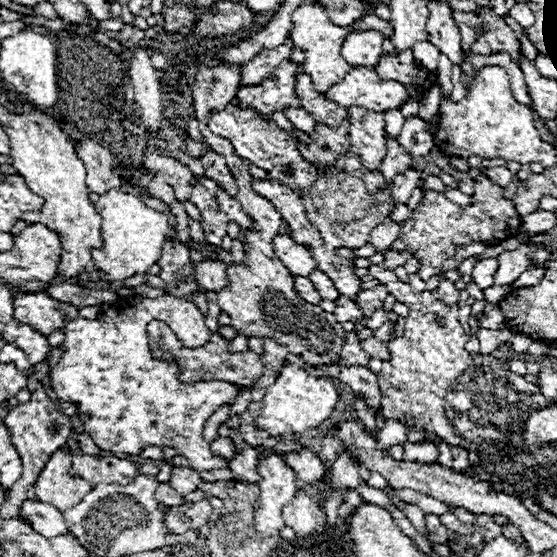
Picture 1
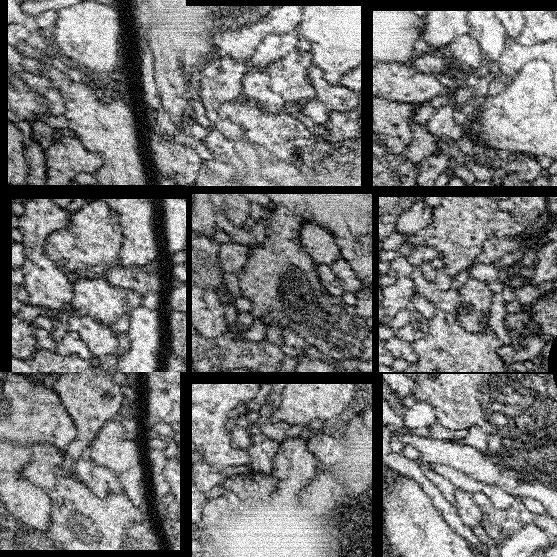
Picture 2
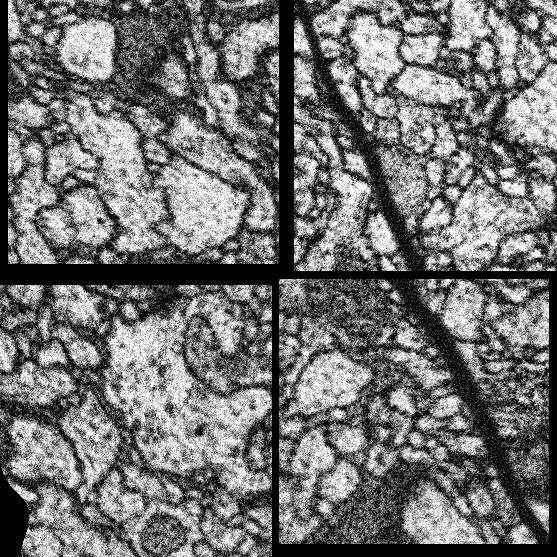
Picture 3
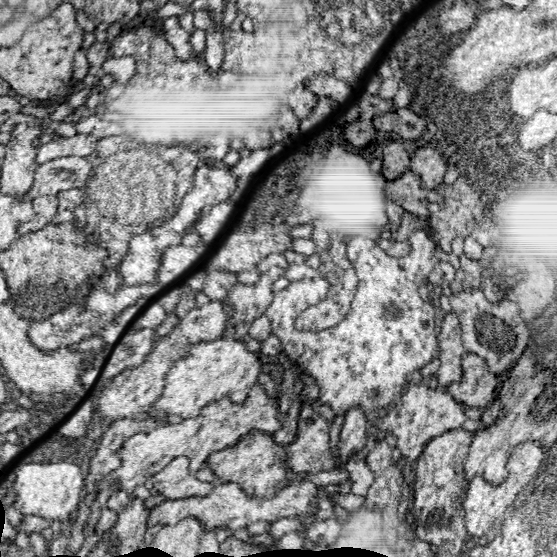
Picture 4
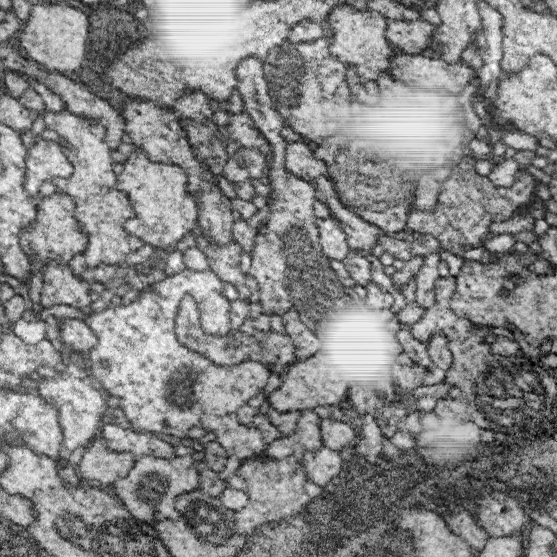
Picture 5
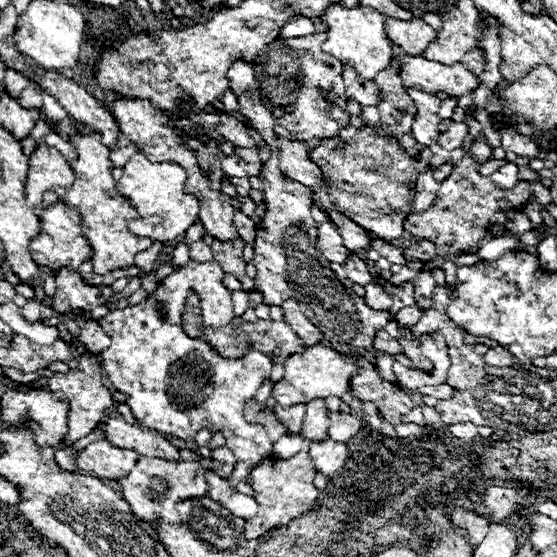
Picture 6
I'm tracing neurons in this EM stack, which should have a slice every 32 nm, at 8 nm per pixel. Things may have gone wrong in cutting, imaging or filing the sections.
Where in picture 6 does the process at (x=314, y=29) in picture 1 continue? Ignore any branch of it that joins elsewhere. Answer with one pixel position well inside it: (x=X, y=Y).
(x=358, y=37)

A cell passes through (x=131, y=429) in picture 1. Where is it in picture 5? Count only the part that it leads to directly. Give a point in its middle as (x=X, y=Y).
(x=137, y=341)

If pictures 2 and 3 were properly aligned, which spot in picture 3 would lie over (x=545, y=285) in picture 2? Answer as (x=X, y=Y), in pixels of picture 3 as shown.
(x=540, y=285)

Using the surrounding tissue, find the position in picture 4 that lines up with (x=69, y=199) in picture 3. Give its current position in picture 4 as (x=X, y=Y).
(x=228, y=472)

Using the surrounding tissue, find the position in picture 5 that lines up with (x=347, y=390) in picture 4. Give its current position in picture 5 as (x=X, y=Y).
(x=110, y=333)

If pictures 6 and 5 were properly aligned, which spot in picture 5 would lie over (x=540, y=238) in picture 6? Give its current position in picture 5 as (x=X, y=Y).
(x=541, y=233)

